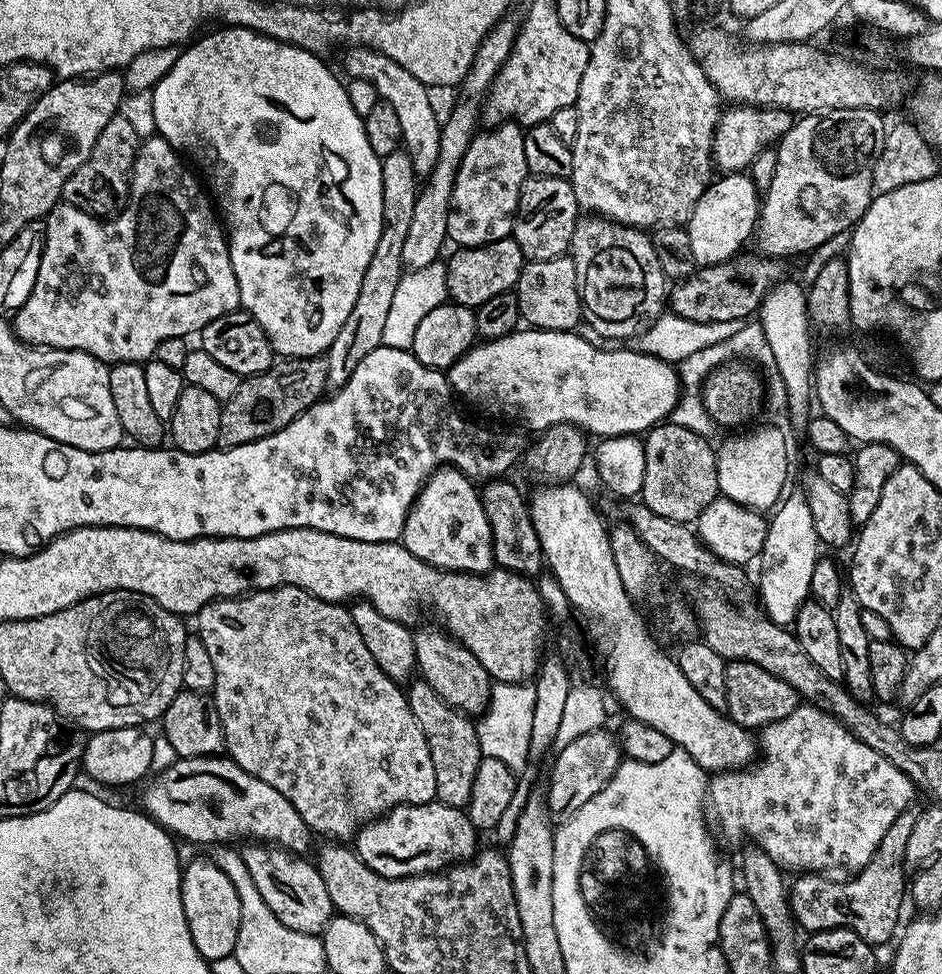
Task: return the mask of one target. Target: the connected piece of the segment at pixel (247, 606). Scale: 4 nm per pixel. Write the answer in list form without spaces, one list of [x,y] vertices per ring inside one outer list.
[[[294,586],[281,588],[267,588],[261,592],[249,592],[243,596],[234,596],[226,600],[215,600],[202,610],[195,613],[195,635],[200,637],[202,646],[210,654],[214,662],[214,686],[210,693],[213,704],[218,710],[218,718],[222,722],[224,747],[227,755],[246,774],[254,774],[254,778],[262,778],[298,814],[302,814],[302,822],[311,828],[317,837],[327,838],[332,842],[348,842],[356,833],[372,820],[378,820],[392,808],[399,804],[430,804],[436,800],[436,787],[434,786],[434,762],[430,762],[430,746],[426,746],[426,738],[422,734],[422,726],[418,726],[418,718],[408,705],[405,689],[396,684],[374,662],[374,654],[366,650],[366,642],[362,642],[362,634],[358,634],[358,626],[354,626],[351,611],[344,604],[331,604],[314,594]]]

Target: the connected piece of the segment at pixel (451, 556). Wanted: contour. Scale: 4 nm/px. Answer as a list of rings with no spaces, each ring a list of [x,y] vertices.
[[[437,468],[413,502],[404,523],[402,543],[414,558],[446,572],[483,574],[493,571],[492,531],[477,485],[457,468]]]

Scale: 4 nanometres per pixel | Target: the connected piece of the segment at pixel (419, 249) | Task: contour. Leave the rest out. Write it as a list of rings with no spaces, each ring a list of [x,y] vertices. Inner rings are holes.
[[[505,18],[496,23],[486,34],[482,46],[478,46],[478,54],[474,54],[474,62],[466,74],[466,78],[458,85],[460,97],[456,105],[443,117],[440,125],[440,145],[438,146],[438,162],[434,170],[423,181],[417,191],[414,202],[414,215],[402,245],[402,262],[405,269],[411,270],[437,263],[441,259],[440,251],[448,238],[448,211],[452,209],[452,191],[454,178],[458,174],[458,166],[462,166],[462,158],[470,146],[472,137],[477,135],[482,124],[482,105],[492,88],[494,78],[502,70],[502,66],[510,58],[510,50],[516,41],[517,21]]]

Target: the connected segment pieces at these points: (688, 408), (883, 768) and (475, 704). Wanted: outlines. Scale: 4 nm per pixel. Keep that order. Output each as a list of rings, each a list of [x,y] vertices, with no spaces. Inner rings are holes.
[[[750,320],[743,323],[739,330],[732,334],[730,338],[723,339],[722,342],[715,343],[714,346],[706,346],[705,349],[698,350],[697,353],[690,354],[689,357],[680,360],[676,369],[679,374],[681,395],[676,403],[675,410],[669,416],[669,423],[682,426],[683,429],[688,429],[699,436],[711,437],[710,434],[716,430],[716,425],[705,408],[702,397],[703,381],[707,379],[713,369],[720,367],[724,363],[731,363],[737,360],[751,363],[760,362],[763,366],[761,366],[761,369],[766,377],[768,402],[780,407],[787,403],[785,384],[777,373],[777,367],[774,366],[774,354],[771,353],[769,343],[766,341],[765,331],[762,330],[758,320]]]
[[[804,702],[801,703],[800,707],[795,708],[793,712],[786,714],[786,718],[782,718],[778,722],[770,722],[765,728],[759,729],[758,759],[755,763],[734,772],[715,773],[709,779],[706,793],[706,812],[714,821],[714,824],[714,819],[716,819],[716,824],[720,827],[720,832],[726,839],[740,840],[743,836],[749,836],[752,839],[749,841],[755,847],[764,849],[766,854],[770,854],[772,861],[782,870],[800,868],[796,870],[804,874],[828,874],[831,873],[831,868],[849,868],[847,871],[855,874],[868,865],[874,850],[878,850],[886,830],[890,830],[890,826],[894,826],[898,814],[909,811],[911,804],[908,803],[915,796],[918,796],[917,787],[906,774],[898,770],[897,766],[891,765],[882,754],[875,753],[870,746],[866,746],[866,743],[860,741],[847,726],[836,720],[826,710],[816,708],[815,705]]]
[[[435,627],[424,628],[415,633],[414,650],[419,679],[434,686],[434,694],[438,694],[438,698],[442,698],[459,712],[473,718],[479,717],[488,707],[494,681],[482,662],[478,662],[478,658],[474,658],[474,654],[470,654],[464,644],[456,637],[449,636],[441,627]]]

